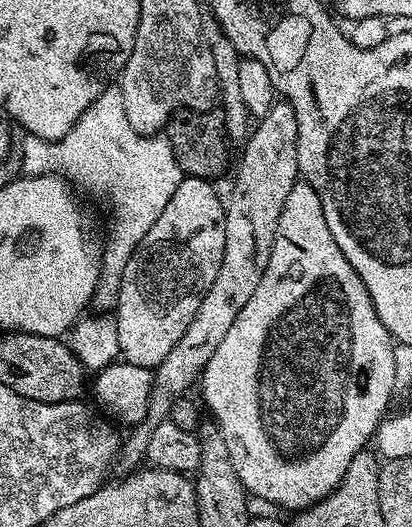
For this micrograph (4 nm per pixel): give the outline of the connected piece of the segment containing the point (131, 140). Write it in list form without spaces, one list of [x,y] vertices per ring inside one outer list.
[[[107,89],[100,93],[100,97],[96,97],[96,101],[92,101],[92,105],[88,105],[80,121],[76,121],[76,125],[68,129],[64,137],[52,140],[23,134],[22,175],[61,175],[75,188],[83,187],[84,190],[91,191],[92,194],[110,202],[110,232],[106,235],[106,252],[100,255],[98,284],[94,290],[92,303],[102,313],[117,308],[124,265],[128,265],[136,245],[140,245],[144,233],[152,229],[156,217],[164,213],[164,205],[172,201],[172,193],[176,193],[176,185],[180,185],[184,177],[180,165],[174,160],[172,145],[165,134],[142,135],[136,129],[132,129],[124,113],[124,97],[121,90]]]

